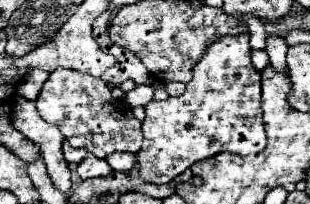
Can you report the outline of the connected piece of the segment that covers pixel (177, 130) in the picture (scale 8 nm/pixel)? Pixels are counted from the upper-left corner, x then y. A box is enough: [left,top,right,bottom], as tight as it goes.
[138,33,266,185]

